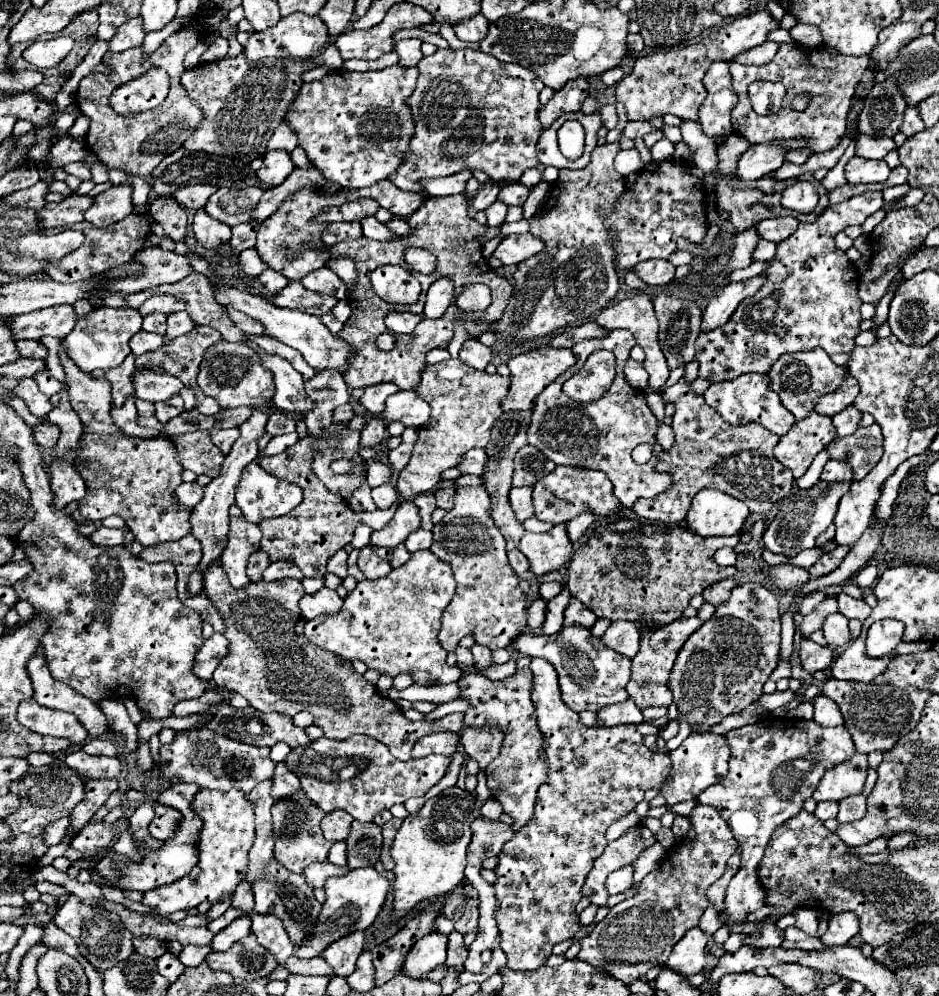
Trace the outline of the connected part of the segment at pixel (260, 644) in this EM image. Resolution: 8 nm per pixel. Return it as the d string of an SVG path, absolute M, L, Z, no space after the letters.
M218 559L204 569L204 589L212 605L222 613L228 627L226 639L230 641L228 655L218 665L212 679L218 687L238 691L254 709L262 713L278 711L290 717L298 711L308 711L314 715L314 723L324 729L326 737L348 739L350 735L362 733L382 741L400 761L410 759L418 739L438 731L460 733L466 753L474 757L482 769L500 753L502 735L498 729L468 729L462 723L462 713L434 721L408 721L392 699L378 695L372 683L352 671L350 661L312 645L302 631L304 619L300 617L298 601L304 595L304 587L300 581L258 581L234 589Z

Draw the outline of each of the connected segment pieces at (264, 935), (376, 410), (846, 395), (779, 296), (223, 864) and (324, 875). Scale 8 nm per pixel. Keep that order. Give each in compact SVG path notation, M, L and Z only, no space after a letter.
M258 915L252 917L252 933L258 937L258 943L268 949L280 965L286 963L288 957L294 955L294 945L284 929L284 925L274 915Z
M380 383L380 385L372 385L372 387L366 387L364 389L364 395L360 397L360 403L366 411L370 411L372 415L382 415L384 411L384 403L386 399L396 393L396 385L390 385L390 383Z
M848 375L848 381L844 381L844 385L840 385L840 389L836 389L836 391L820 397L820 401L814 407L814 411L820 413L820 415L832 417L832 415L840 413L842 409L846 409L848 405L852 405L858 393L860 393L858 381L852 379L852 375Z
M868 191L838 205L828 205L814 223L800 223L796 233L780 241L772 265L764 271L764 275L768 275L768 281L762 285L762 289L756 295L744 299L722 327L712 331L702 331L698 335L696 341L696 361L700 365L698 377L708 379L710 383L720 383L744 373L766 373L772 367L772 361L780 357L780 353L794 353L814 347L822 347L836 365L844 367L850 361L850 353L854 349L854 337L860 333L862 301L858 297L860 275L846 257L846 253L836 247L834 237L848 225L862 225L866 217L870 217L882 207L884 207L882 193Z
M200 789L192 799L192 809L204 823L196 841L196 849L198 849L196 867L188 875L180 877L178 881L150 889L142 897L142 903L146 907L156 909L160 917L168 917L170 913L182 909L198 907L202 901L210 901L210 903L224 901L234 893L238 883L244 879L244 869L248 861L246 855L254 843L252 803L238 789L230 789L226 793Z
M328 861L324 863L316 863L316 865L308 865L308 869L304 869L304 877L306 877L306 883L316 889L316 887L324 887L324 881L332 875L340 875L340 873L346 873L348 869L344 867L336 867Z

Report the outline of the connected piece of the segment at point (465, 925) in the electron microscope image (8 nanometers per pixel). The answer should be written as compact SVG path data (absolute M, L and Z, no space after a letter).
M462 883L454 889L454 893L446 899L442 913L454 921L454 929L462 935L474 931L478 927L478 913L480 913L480 899L474 887L464 887Z

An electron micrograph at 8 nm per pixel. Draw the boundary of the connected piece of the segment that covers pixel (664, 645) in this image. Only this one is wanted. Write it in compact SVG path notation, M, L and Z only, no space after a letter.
M680 617L672 625L666 625L664 629L656 629L654 633L644 633L640 641L640 651L632 657L632 677L626 685L628 695L634 699L638 709L654 707L654 705L670 705L672 703L672 691L668 689L670 671L674 667L676 655L684 641L690 637L692 631L696 631L702 625L698 617Z

